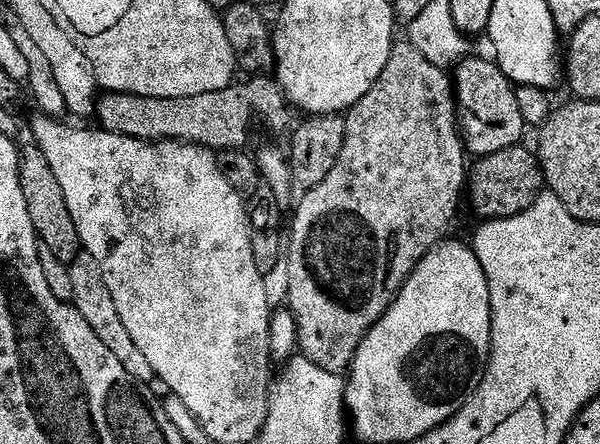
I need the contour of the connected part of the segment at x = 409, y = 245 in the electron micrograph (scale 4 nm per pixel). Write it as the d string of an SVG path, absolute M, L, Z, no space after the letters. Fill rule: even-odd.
M408 41L394 42L391 57L387 61L383 73L379 73L379 81L371 85L367 97L363 97L349 108L344 116L347 133L343 141L343 153L339 153L339 161L335 161L335 169L323 177L319 185L308 188L305 195L296 200L297 212L293 215L293 232L287 235L287 263L289 259L289 303L287 309L295 317L297 326L297 345L300 354L306 355L319 369L327 369L327 373L344 376L353 366L353 358L368 331L381 320L383 313L392 305L401 291L402 285L409 280L409 274L427 257L432 247L437 246L446 238L449 226L457 215L457 206L463 203L463 192L467 187L467 152L461 137L461 128L457 117L457 101L455 98L455 83L449 79L442 68L431 65L419 49L415 49Z

